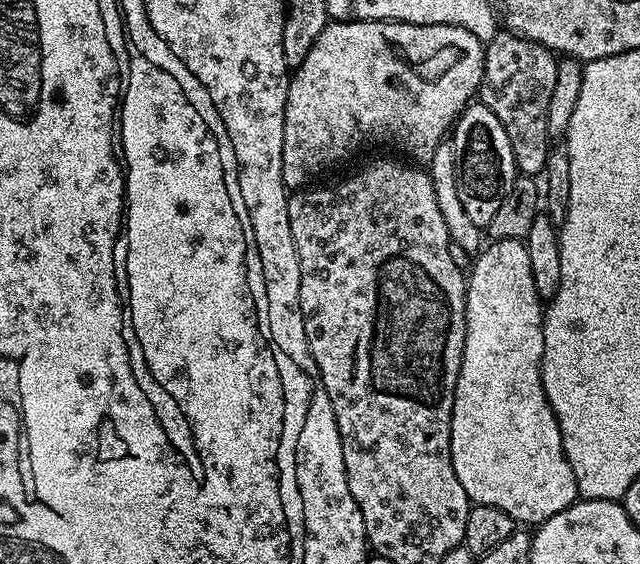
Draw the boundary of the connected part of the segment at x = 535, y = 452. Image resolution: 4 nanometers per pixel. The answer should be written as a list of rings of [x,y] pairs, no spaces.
[[[493,240],[476,257],[473,273],[467,276],[465,289],[465,345],[461,355],[461,369],[455,386],[453,413],[451,414],[451,462],[455,466],[455,474],[459,482],[463,482],[463,490],[467,490],[473,504],[495,506],[507,514],[511,514],[514,522],[521,526],[536,526],[547,518],[559,514],[559,510],[567,510],[578,499],[575,474],[571,470],[571,462],[567,462],[567,454],[563,450],[563,438],[559,430],[557,415],[547,402],[547,394],[541,385],[541,359],[543,358],[543,301],[535,290],[535,278],[531,278],[531,258],[527,258],[524,243],[519,240]]]

